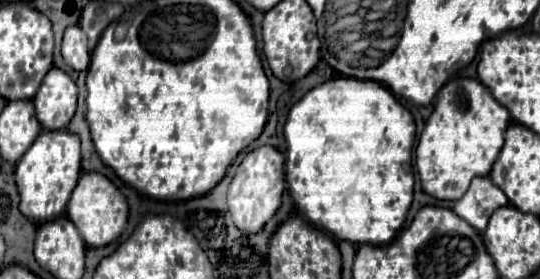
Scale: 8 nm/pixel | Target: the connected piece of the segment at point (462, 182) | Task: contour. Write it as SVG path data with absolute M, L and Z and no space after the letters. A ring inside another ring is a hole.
M448 81L436 97L434 113L430 115L416 147L416 169L422 191L440 201L458 201L474 177L486 177L490 173L504 145L504 131L508 125L508 109L500 105L480 81Z

